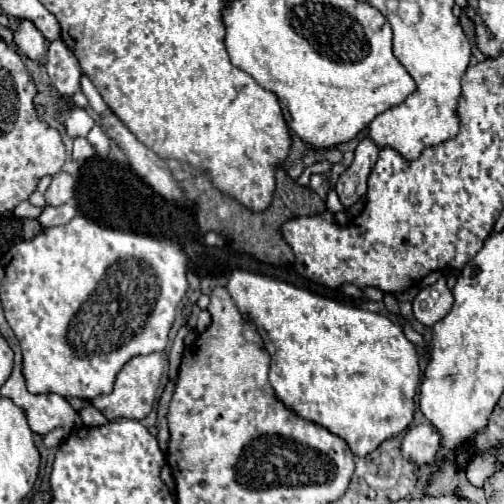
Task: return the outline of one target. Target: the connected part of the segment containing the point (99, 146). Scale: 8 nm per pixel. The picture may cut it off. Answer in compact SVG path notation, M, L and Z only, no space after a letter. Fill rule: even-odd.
M94 126L86 138L88 138L88 142L90 142L90 144L92 144L92 146L102 154L102 156L106 156L106 154L108 154L110 142L108 142L108 136L102 132L102 128L100 128L100 126Z

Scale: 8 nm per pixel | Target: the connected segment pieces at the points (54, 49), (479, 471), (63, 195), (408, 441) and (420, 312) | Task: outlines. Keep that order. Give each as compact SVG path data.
M54 40L48 48L48 76L56 90L62 96L72 96L80 90L80 76L82 68L74 54L68 50L68 46L62 40Z
M488 450L488 452L480 454L480 456L474 456L474 460L466 468L466 478L468 478L468 482L472 486L482 488L482 484L486 482L486 478L490 474L494 474L498 468L500 468L500 462L498 462L494 450Z
M66 172L56 174L52 184L48 186L48 190L44 192L44 198L46 198L48 206L66 204L66 202L72 200L72 196L74 196L74 178Z
M412 424L404 432L402 438L402 456L416 464L432 464L438 450L438 434L430 428L430 424Z
M440 278L436 284L422 288L418 292L418 296L412 302L414 316L418 322L426 326L434 326L438 320L442 320L448 314L452 302L454 302L452 292L448 290L446 280Z

